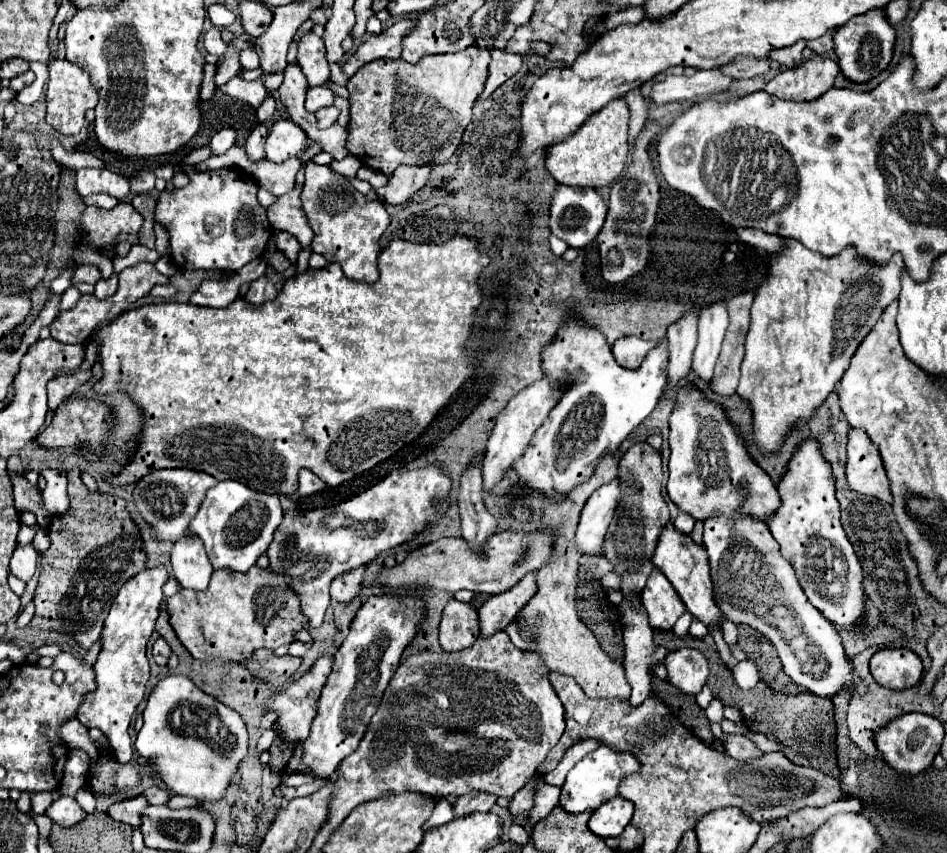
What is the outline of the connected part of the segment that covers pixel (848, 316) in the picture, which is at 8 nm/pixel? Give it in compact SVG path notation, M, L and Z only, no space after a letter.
M786 239L786 243L786 249L770 261L770 277L754 297L742 377L736 391L752 409L752 441L764 455L778 455L786 433L808 423L814 417L814 411L834 391L860 341L874 327L888 303L898 299L900 271L904 265L900 255L894 255L886 267L876 267L870 263L864 265L852 249L844 249L836 257L822 257L794 239Z

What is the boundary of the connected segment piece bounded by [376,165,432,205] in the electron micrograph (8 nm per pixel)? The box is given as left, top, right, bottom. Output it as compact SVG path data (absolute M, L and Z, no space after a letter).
M400 165L394 175L390 177L388 185L382 189L376 189L376 195L388 203L388 205L402 205L406 203L418 189L422 189L428 181L432 167L424 165L424 167L406 167Z

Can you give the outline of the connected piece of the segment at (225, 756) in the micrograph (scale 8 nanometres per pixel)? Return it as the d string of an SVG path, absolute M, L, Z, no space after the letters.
M170 675L158 681L148 697L148 705L144 709L144 725L136 739L136 751L140 757L152 761L150 765L158 771L160 779L172 793L196 797L200 803L206 799L216 801L226 793L234 771L238 769L240 761L248 755L248 733L244 721L234 709L200 691L188 677Z

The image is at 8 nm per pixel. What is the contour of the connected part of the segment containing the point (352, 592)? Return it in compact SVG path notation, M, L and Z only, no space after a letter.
M358 567L350 573L344 573L344 575L336 577L330 585L332 601L336 601L336 603L352 601L354 597L358 597L358 593L362 589L362 583L364 583L364 567Z

